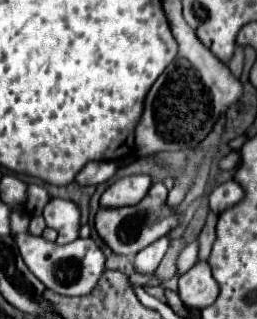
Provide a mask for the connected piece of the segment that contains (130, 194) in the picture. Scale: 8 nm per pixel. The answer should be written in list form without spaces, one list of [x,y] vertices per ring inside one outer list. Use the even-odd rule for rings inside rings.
[[[145,173],[121,177],[113,185],[109,185],[109,189],[101,195],[101,205],[103,207],[137,205],[145,197],[149,185],[151,185],[151,177]]]

